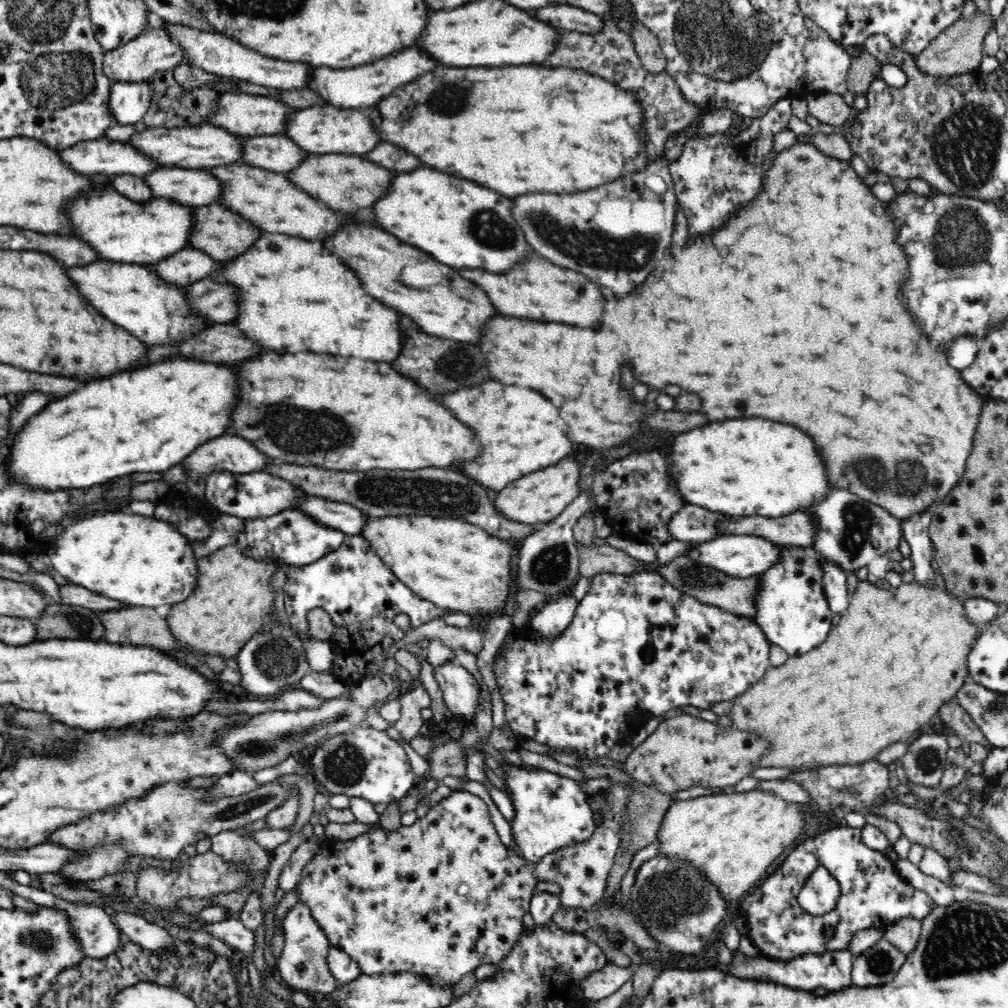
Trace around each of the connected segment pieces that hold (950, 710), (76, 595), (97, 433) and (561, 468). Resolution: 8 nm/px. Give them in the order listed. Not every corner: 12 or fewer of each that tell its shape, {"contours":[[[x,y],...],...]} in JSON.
{"contours":[[[958,696],[938,708],[940,724],[968,744],[990,746]],[[76,584],[60,588],[64,604],[96,612],[130,608]],[[164,358],[50,402],[10,478],[94,488],[226,432],[234,372]],[[564,458],[498,494],[506,520],[554,522],[580,496],[582,464]]]}

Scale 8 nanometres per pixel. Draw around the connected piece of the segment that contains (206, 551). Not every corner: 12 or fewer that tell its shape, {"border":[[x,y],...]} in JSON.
{"border":[[220,514],[206,544],[194,544],[196,558],[242,542],[246,522]]}

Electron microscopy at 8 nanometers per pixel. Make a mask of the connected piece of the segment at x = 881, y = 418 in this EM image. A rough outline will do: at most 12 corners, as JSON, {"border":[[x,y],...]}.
{"border":[[808,142],[600,330],[710,422],[792,422],[900,522],[986,398]]}

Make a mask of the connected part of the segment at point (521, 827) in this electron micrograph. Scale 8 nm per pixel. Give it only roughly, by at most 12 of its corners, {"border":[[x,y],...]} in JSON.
{"border":[[502,766],[512,840],[528,862],[586,842],[598,822],[582,786]]}

